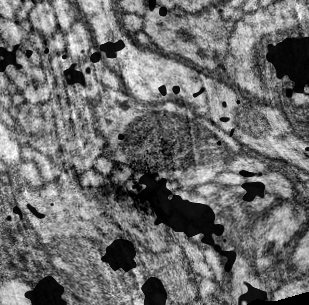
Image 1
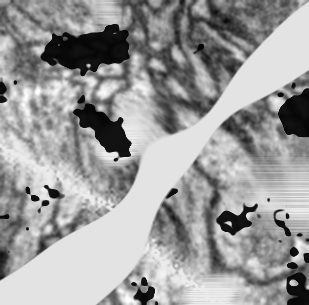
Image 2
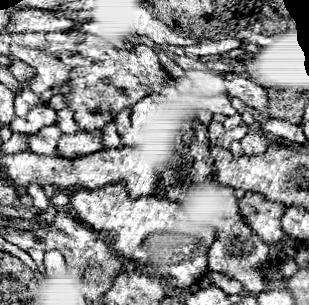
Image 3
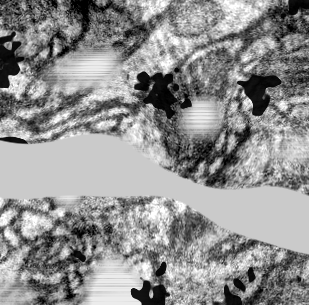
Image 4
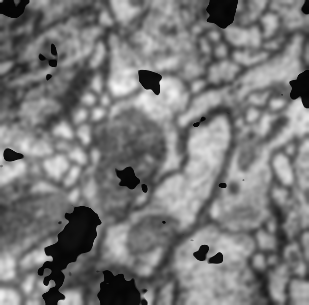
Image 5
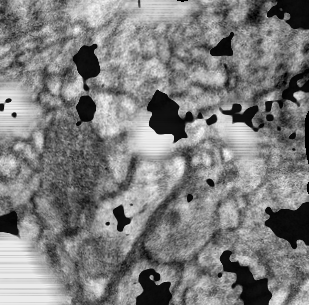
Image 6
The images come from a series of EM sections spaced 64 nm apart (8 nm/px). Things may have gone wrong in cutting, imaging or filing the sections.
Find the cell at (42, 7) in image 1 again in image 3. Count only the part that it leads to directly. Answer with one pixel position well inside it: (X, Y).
(42, 116)

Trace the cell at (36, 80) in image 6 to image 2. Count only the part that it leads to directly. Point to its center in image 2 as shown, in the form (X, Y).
(129, 297)

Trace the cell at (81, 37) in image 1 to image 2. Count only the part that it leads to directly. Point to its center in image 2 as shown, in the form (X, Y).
(110, 86)

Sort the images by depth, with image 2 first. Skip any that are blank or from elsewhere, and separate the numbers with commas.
2, 3, 6, 5, 4, 1

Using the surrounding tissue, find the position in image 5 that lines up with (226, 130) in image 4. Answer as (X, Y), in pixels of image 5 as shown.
(80, 141)

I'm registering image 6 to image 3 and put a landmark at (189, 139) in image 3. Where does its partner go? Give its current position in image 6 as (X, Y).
(64, 145)

